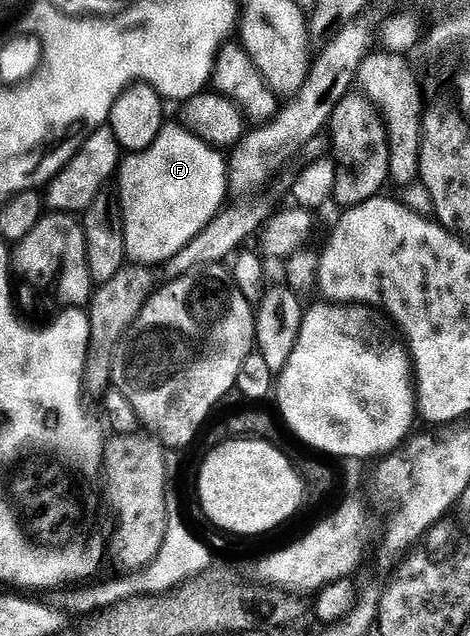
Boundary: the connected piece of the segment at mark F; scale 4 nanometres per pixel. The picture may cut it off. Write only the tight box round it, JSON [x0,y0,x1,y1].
[117,123,229,266]

